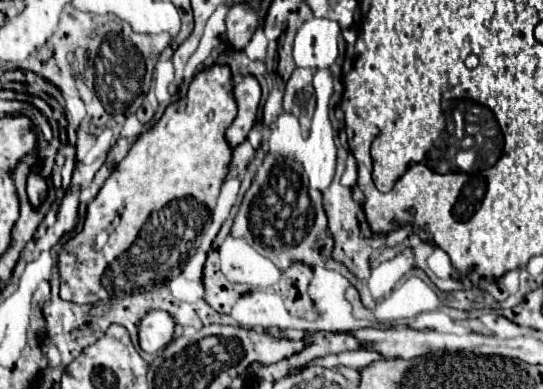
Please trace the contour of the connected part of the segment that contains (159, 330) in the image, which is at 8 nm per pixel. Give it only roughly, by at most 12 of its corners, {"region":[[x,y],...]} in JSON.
{"region":[[150,311],[140,323],[140,347],[164,349],[174,337],[174,317]]}

